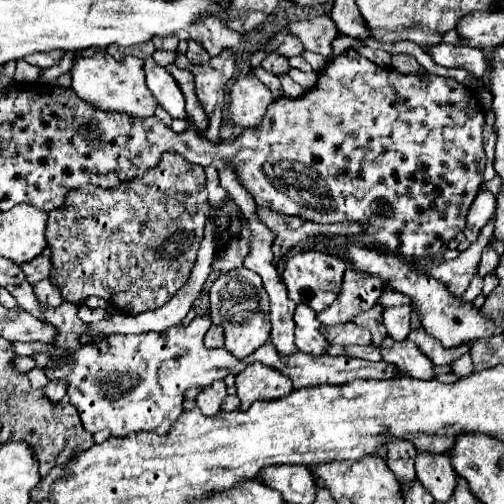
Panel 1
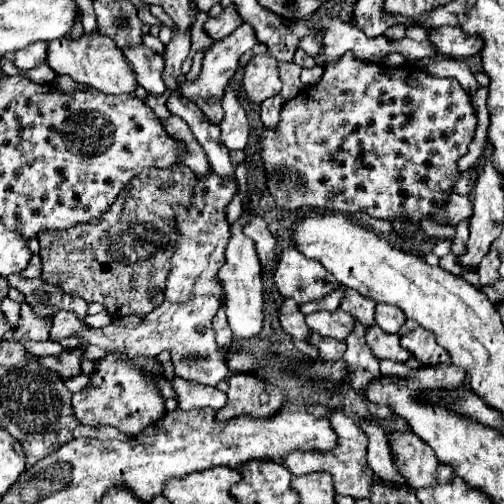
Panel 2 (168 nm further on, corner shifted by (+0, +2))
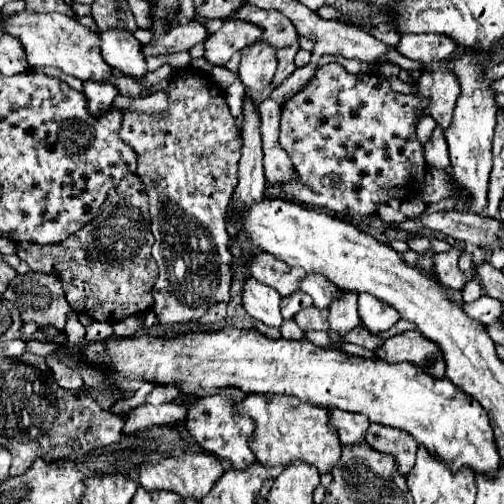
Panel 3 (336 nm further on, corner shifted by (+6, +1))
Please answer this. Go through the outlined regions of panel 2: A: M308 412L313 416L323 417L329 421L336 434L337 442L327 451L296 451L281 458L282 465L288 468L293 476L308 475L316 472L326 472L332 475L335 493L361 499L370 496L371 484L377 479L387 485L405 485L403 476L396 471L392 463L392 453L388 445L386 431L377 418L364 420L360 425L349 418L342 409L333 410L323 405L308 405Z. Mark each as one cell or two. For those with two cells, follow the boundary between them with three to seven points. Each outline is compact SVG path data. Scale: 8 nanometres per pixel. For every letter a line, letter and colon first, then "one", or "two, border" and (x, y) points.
A: two, border (359, 425), (359, 428), (367, 438), (367, 465), (376, 478)

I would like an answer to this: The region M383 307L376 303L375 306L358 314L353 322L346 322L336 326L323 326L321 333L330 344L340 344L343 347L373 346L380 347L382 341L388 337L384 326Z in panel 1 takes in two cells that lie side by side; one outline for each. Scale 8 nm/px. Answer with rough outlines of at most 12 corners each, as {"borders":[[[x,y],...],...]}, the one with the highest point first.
{"borders":[[[375,306],[358,314],[354,323],[369,329],[373,346],[388,337],[383,307]],[[354,322],[323,326],[330,344],[369,346],[369,329]]]}

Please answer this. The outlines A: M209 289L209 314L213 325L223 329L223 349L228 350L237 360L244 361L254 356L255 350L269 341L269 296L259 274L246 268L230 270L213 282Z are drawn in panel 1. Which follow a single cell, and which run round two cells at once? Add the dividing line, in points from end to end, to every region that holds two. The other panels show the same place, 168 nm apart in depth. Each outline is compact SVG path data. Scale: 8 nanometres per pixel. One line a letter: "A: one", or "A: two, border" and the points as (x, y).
A: one

